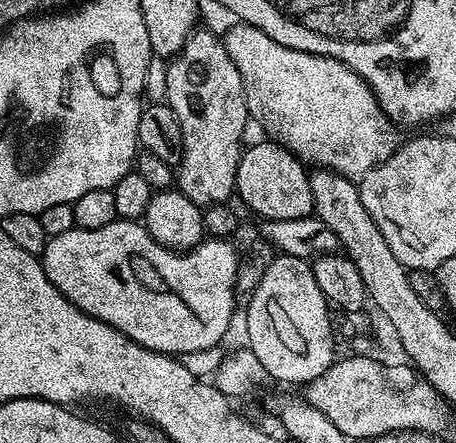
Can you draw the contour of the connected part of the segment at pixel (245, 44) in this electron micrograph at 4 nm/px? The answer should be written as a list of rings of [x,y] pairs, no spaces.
[[[235,23],[222,38],[229,58],[236,64],[247,97],[247,109],[268,129],[270,136],[311,167],[331,169],[343,177],[358,179],[377,167],[401,144],[400,130],[387,118],[371,88],[345,63],[325,55],[297,51],[269,39],[265,31],[252,25]]]

